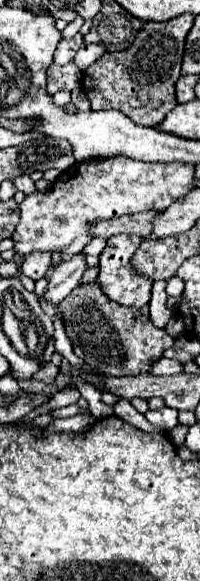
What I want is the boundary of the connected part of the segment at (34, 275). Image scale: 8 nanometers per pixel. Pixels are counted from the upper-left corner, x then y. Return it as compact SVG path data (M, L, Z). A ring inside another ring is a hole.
M34 252L34 254L24 258L22 274L32 278L32 280L40 280L50 270L50 264L52 264L52 254L48 254L48 252Z

